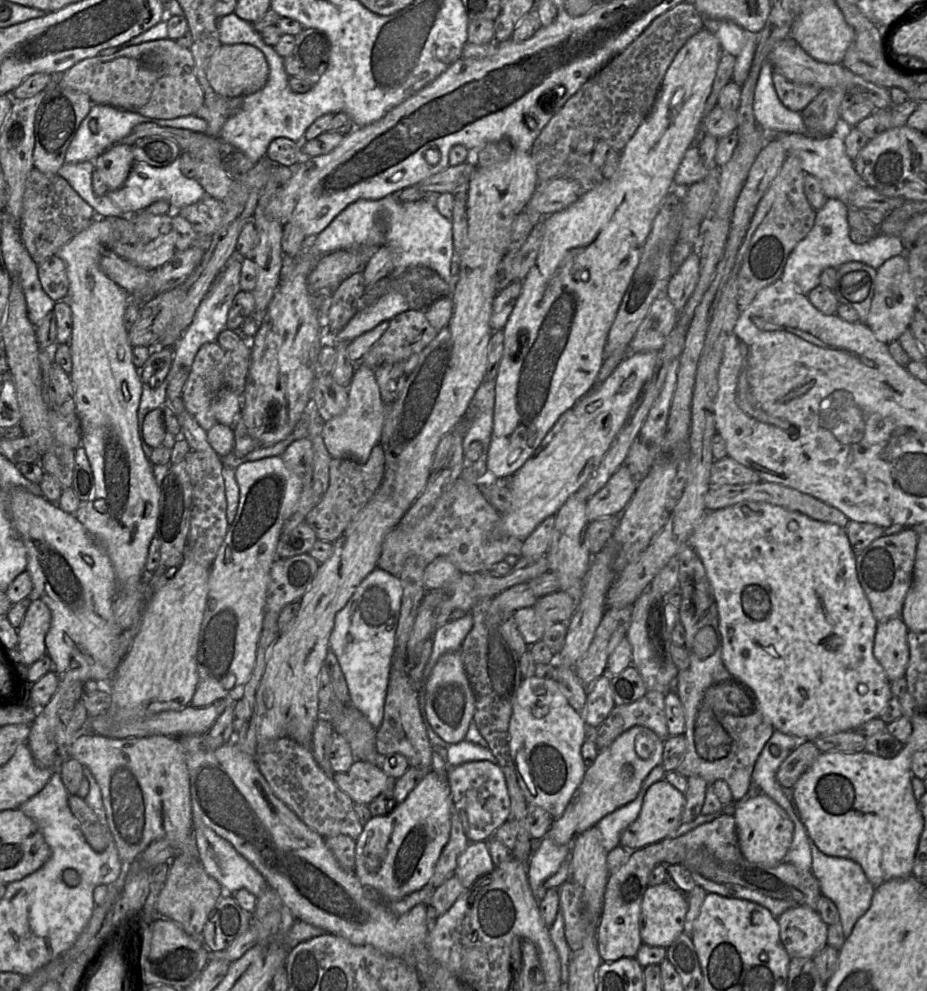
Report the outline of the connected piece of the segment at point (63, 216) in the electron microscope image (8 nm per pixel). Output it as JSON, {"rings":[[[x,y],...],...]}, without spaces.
{"rings":[[[35,168],[32,169],[25,184],[19,232],[23,245],[37,265],[48,257],[57,255],[62,245],[85,230],[97,217],[95,210],[58,173],[43,173]]]}

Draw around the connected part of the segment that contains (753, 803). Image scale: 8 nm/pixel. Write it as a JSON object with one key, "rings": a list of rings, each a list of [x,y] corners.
{"rings":[[[718,780],[712,786],[724,806],[734,803],[733,816],[743,857],[749,862],[767,866],[775,866],[783,862],[794,835],[794,824],[785,810],[764,793],[735,802],[732,792],[725,781]]]}

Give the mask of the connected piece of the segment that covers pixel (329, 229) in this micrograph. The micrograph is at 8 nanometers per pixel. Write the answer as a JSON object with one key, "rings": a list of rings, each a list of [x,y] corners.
{"rings":[[[396,194],[378,200],[359,199],[348,205],[317,236],[311,238],[306,251],[321,256],[335,250],[355,250],[362,246],[387,246],[394,252],[394,267],[389,276],[398,276],[413,266],[435,270],[451,287],[457,281],[451,275],[454,254],[452,219],[444,217],[432,198],[402,202]]]}

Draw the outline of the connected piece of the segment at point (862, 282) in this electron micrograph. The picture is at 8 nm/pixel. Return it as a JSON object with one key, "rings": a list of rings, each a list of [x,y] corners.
{"rings":[[[850,261],[837,267],[836,271],[833,291],[838,302],[854,308],[859,315],[858,322],[866,324],[877,270],[862,262]]]}

